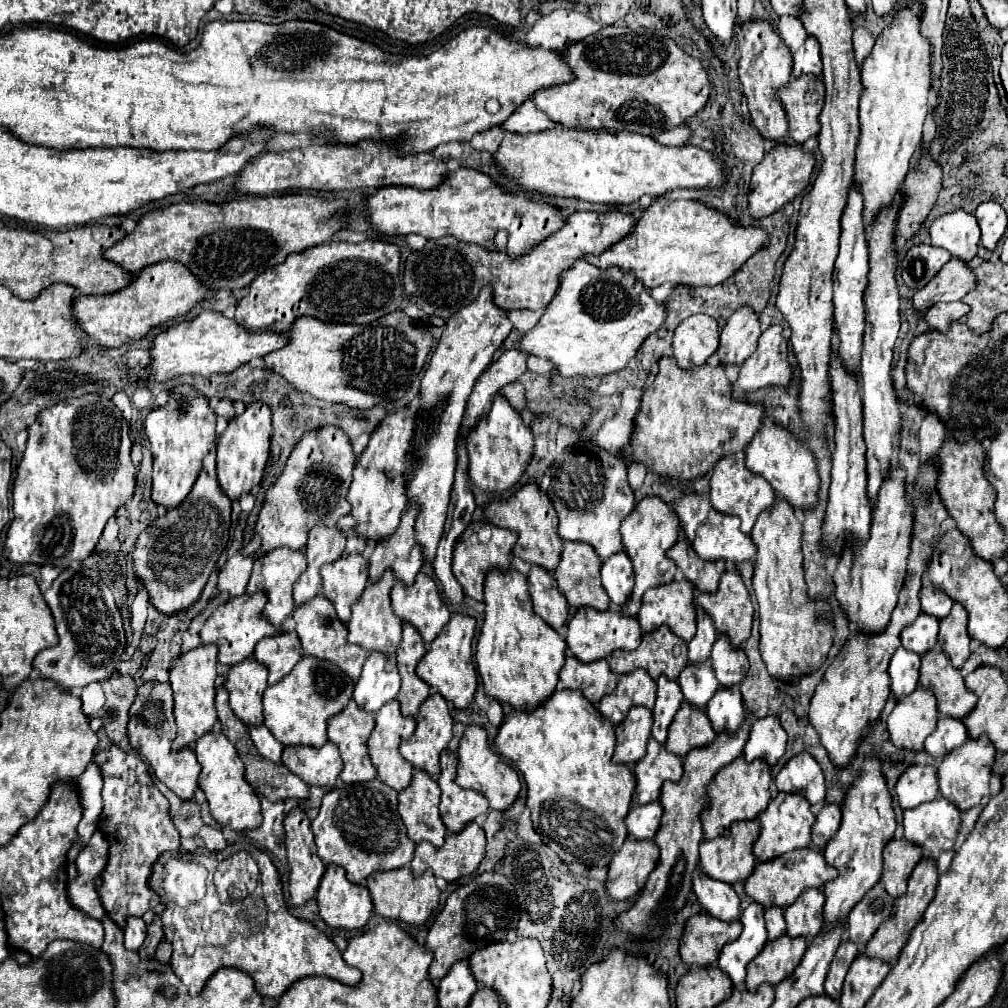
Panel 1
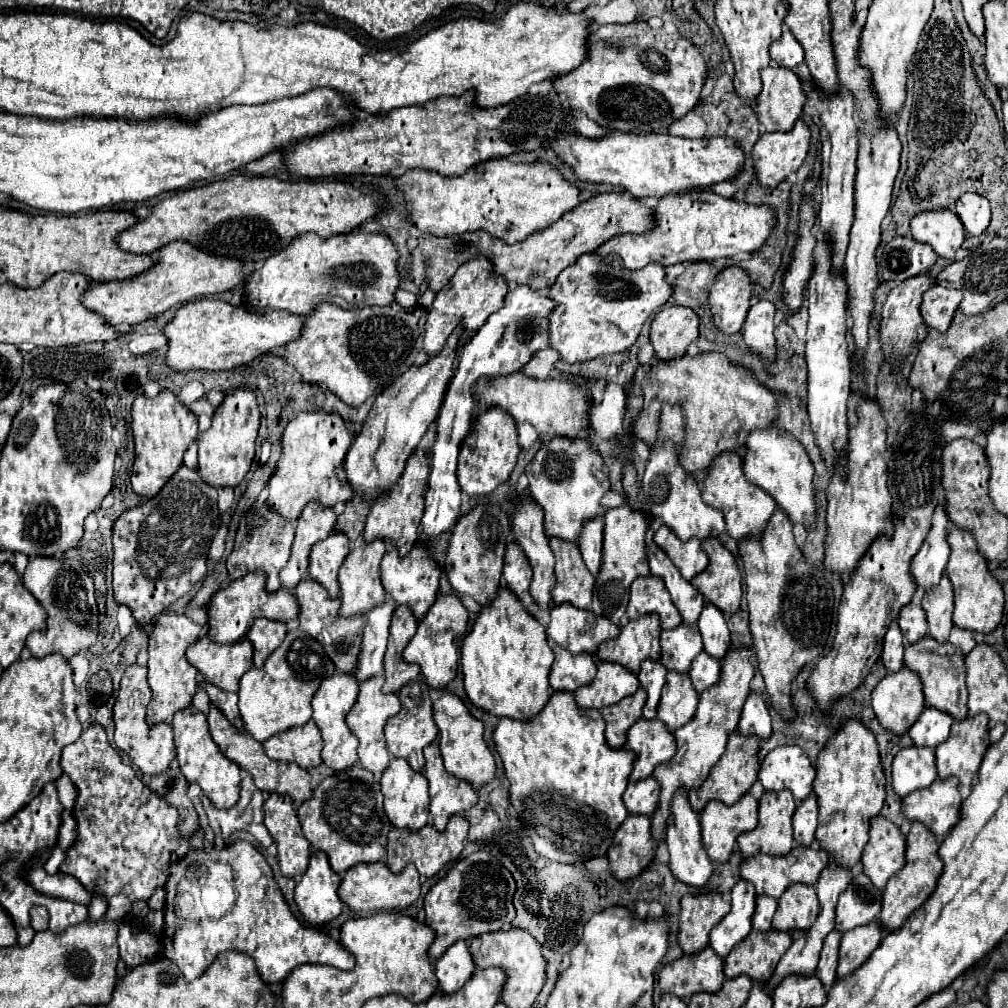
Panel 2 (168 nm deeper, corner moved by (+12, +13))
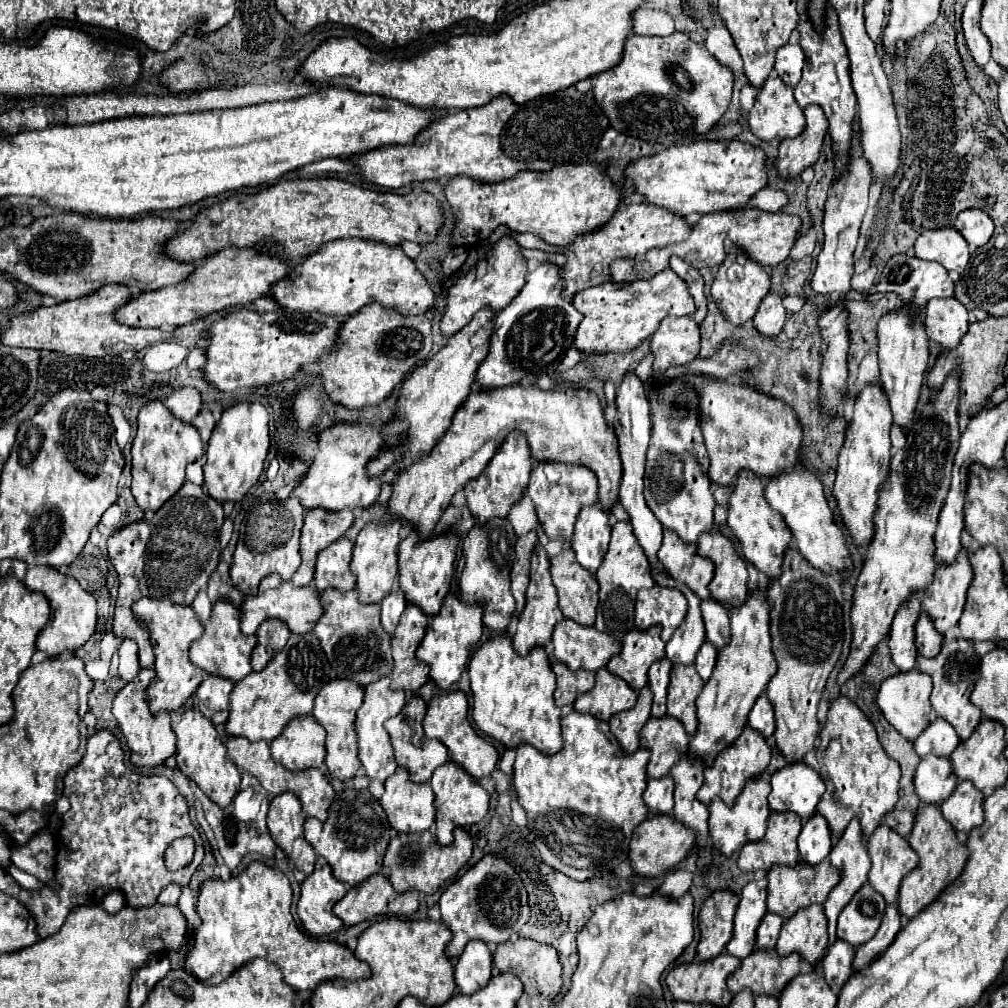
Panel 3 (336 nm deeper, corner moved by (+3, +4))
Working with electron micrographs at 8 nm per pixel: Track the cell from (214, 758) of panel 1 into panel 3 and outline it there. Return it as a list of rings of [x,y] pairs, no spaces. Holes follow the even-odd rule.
[[[190,708],[182,714],[182,720],[174,726],[176,738],[178,738],[178,752],[176,752],[176,762],[178,768],[182,770],[182,774],[186,774],[192,782],[196,782],[200,786],[200,790],[214,800],[220,808],[228,808],[240,788],[240,770],[236,768],[236,764],[232,764],[226,758],[226,748],[214,728],[214,724],[210,724],[210,720],[206,720],[202,716],[202,712]]]

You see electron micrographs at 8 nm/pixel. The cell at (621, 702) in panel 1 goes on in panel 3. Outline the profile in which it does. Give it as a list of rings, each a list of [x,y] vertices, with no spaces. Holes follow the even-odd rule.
[[[600,668],[596,672],[596,686],[578,696],[574,702],[574,710],[582,714],[592,714],[598,720],[608,720],[610,716],[630,710],[638,700],[638,694],[634,688],[630,688],[622,678],[614,676],[606,668]]]

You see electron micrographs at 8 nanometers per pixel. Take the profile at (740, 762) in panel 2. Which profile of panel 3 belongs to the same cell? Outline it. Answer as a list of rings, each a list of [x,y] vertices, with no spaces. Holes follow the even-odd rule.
[[[744,726],[744,732],[740,734],[740,738],[732,746],[728,746],[724,752],[720,752],[716,762],[708,770],[704,770],[704,784],[698,790],[698,798],[706,806],[712,802],[712,798],[722,798],[726,806],[732,806],[736,798],[740,796],[742,788],[746,786],[746,782],[764,774],[764,770],[770,764],[770,758],[772,758],[772,750],[766,738],[762,738],[760,732],[754,732],[750,726]]]

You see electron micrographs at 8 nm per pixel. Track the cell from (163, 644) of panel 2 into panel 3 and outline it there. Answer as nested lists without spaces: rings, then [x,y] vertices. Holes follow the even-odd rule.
[[[140,598],[132,610],[138,614],[138,620],[146,622],[146,626],[150,630],[150,642],[154,648],[154,656],[156,656],[156,664],[154,664],[156,678],[148,686],[150,712],[154,712],[154,714],[176,712],[178,708],[184,706],[184,702],[188,698],[194,696],[194,692],[198,690],[198,684],[202,684],[202,680],[204,680],[204,672],[200,668],[196,668],[188,658],[190,644],[202,636],[204,626],[198,622],[198,618],[190,606],[172,604],[170,600]]]

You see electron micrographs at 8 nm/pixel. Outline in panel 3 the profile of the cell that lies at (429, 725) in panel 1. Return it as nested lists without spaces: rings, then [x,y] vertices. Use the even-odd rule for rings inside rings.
[[[414,696],[412,700],[406,702],[406,706],[402,708],[402,712],[398,716],[386,720],[386,724],[384,724],[390,734],[398,766],[406,768],[414,782],[428,782],[430,776],[434,774],[434,768],[438,768],[440,764],[444,764],[448,760],[448,748],[440,740],[426,738],[424,728],[422,728],[424,716],[426,716],[426,702],[424,702],[424,698]]]

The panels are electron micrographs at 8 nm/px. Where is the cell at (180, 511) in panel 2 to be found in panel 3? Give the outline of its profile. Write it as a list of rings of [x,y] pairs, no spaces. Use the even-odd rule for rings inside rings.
[[[184,482],[182,488],[148,520],[150,532],[144,532],[144,520],[132,522],[108,538],[108,556],[118,572],[120,590],[112,630],[118,638],[130,638],[138,644],[142,668],[154,666],[148,628],[136,620],[132,604],[142,596],[168,598],[174,604],[188,606],[208,584],[220,560],[220,528],[224,510],[202,486]]]

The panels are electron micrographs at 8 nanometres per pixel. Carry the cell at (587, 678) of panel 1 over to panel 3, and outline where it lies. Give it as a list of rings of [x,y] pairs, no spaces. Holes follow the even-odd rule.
[[[554,660],[552,668],[556,672],[556,692],[554,692],[554,700],[560,708],[574,704],[574,700],[584,694],[590,692],[590,688],[594,688],[594,680],[596,674],[588,672],[588,670],[570,670],[566,668],[566,664]]]

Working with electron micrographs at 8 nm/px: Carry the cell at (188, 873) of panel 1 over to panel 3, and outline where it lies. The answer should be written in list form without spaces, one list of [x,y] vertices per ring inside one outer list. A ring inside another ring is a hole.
[[[252,862],[230,880],[204,880],[196,902],[202,924],[190,938],[186,970],[206,986],[226,980],[236,968],[252,958],[267,956],[282,972],[288,986],[298,990],[314,990],[318,982],[328,978],[360,980],[370,976],[370,966],[354,956],[352,950],[338,942],[316,940],[296,926],[290,916],[292,888],[290,880],[276,868]]]

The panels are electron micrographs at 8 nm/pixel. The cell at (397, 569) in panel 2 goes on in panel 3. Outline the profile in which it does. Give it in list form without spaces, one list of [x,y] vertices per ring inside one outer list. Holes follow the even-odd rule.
[[[450,530],[444,536],[428,538],[424,542],[418,542],[418,536],[412,532],[406,540],[402,540],[398,548],[398,584],[406,594],[406,602],[418,606],[428,618],[440,612],[442,600],[450,590],[454,560],[456,560],[456,546],[458,546],[458,534]]]

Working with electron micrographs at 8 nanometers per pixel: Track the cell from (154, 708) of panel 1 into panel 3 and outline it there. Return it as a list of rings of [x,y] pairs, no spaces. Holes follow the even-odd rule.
[[[150,668],[140,670],[140,674],[116,694],[114,708],[112,708],[112,714],[118,720],[118,728],[122,730],[126,744],[132,752],[130,762],[138,768],[162,766],[170,756],[176,754],[176,734],[170,724],[170,714],[160,712],[154,716],[146,704],[146,688],[150,686],[152,680],[154,680],[154,670],[150,670]]]

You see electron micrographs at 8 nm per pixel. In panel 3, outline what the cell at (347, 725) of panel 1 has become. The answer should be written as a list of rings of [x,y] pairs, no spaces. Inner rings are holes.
[[[330,680],[326,688],[322,688],[316,696],[314,704],[314,718],[318,724],[324,726],[326,730],[326,766],[328,772],[338,778],[338,780],[350,780],[354,778],[356,770],[360,768],[358,760],[358,748],[356,748],[356,730],[354,730],[354,718],[358,708],[362,706],[364,700],[364,688],[360,684],[354,684],[352,680]]]

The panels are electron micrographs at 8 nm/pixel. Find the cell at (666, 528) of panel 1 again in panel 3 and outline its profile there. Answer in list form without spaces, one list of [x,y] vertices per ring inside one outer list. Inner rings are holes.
[[[616,522],[612,526],[612,540],[608,546],[608,552],[604,556],[602,566],[596,572],[596,580],[600,584],[600,604],[596,614],[596,628],[600,632],[610,632],[610,636],[622,640],[622,636],[630,630],[634,630],[634,604],[636,604],[636,592],[640,588],[652,588],[656,582],[650,574],[650,564],[644,556],[642,546],[638,544],[630,522]]]

